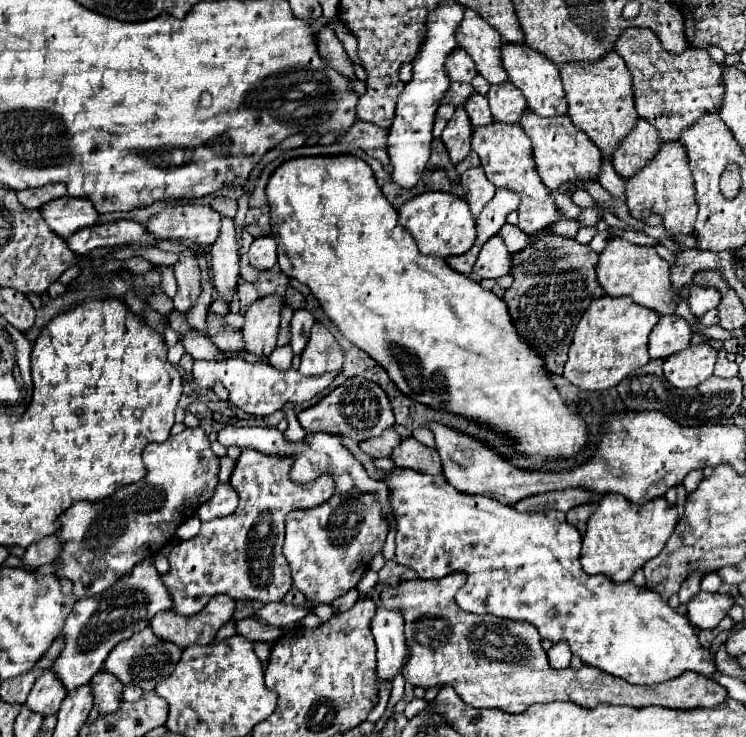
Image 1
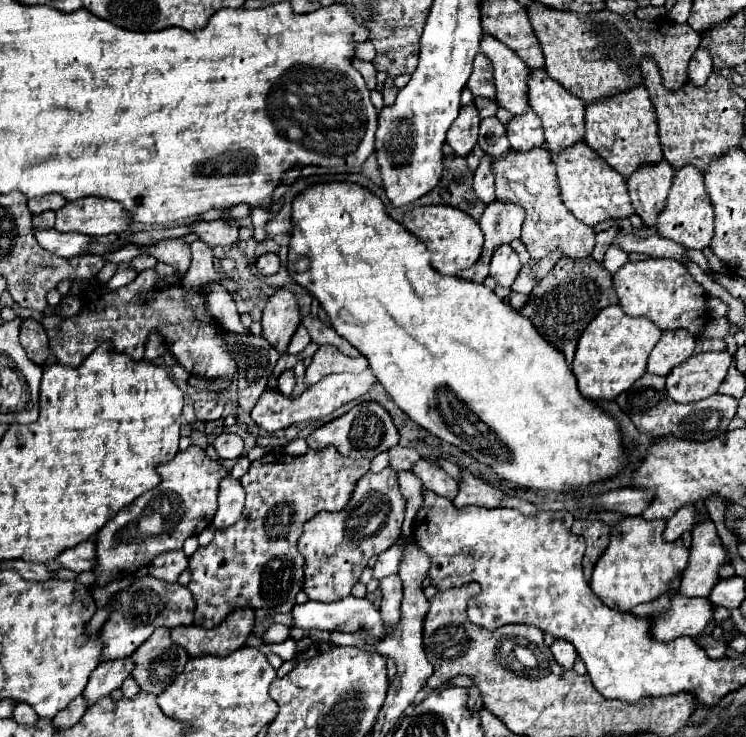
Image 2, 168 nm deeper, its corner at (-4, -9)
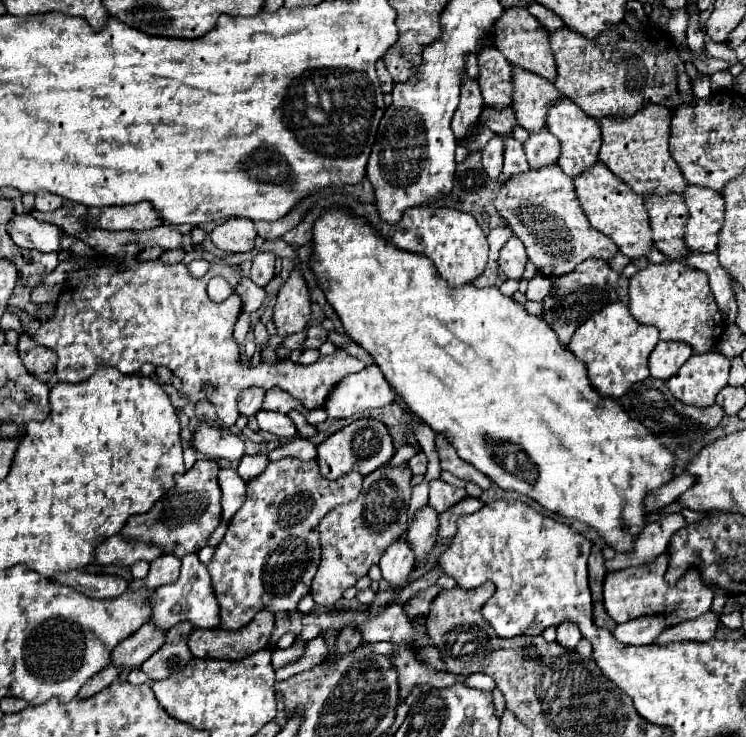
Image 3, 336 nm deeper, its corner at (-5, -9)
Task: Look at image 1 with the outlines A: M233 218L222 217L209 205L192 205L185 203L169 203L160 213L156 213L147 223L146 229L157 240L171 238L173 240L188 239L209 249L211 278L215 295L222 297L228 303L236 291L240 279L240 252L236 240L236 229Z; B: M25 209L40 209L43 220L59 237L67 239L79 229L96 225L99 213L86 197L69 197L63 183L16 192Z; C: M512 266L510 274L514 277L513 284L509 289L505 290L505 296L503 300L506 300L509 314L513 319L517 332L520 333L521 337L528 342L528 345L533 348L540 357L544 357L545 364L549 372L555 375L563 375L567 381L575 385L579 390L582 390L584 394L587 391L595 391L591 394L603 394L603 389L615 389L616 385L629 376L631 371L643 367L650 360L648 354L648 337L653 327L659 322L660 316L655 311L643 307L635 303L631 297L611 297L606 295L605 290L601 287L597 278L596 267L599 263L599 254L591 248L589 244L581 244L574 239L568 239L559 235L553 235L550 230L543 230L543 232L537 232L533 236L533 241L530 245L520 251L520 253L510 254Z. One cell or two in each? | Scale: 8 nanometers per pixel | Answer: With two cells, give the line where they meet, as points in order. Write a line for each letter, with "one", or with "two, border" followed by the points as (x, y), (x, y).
A: two, border (222, 217), (219, 234), (214, 243), (208, 248)
B: two, border (67, 194), (54, 198), (39, 208)
C: two, border (605, 295), (595, 298), (580, 316), (568, 347), (563, 374)

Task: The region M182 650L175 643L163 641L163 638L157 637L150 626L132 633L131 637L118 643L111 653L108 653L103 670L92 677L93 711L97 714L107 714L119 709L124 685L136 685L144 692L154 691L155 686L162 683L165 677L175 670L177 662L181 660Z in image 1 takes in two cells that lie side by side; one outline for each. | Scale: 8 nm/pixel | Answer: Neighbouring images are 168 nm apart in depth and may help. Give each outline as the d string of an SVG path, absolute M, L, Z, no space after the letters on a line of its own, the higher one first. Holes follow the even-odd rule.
M148 626L137 633L132 633L131 637L121 641L108 653L104 661L104 672L111 673L111 676L119 679L124 685L136 685L146 691L154 691L157 684L162 683L165 677L175 670L177 662L181 660L182 648L163 641L163 638L155 635L152 627Z
M102 670L92 677L91 684L94 695L93 711L95 713L114 713L114 710L119 709L124 686L119 679Z

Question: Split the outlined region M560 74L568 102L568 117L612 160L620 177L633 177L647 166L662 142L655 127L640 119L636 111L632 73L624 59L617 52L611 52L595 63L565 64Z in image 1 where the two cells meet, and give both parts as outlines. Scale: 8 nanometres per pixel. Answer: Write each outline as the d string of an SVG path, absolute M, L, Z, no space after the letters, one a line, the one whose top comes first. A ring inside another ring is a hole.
M617 52L608 53L595 63L565 64L560 68L568 102L568 117L608 158L619 142L629 135L640 119L634 100L632 73Z
M638 119L634 129L619 142L611 158L615 171L621 178L633 177L657 155L661 144L655 127L649 121Z

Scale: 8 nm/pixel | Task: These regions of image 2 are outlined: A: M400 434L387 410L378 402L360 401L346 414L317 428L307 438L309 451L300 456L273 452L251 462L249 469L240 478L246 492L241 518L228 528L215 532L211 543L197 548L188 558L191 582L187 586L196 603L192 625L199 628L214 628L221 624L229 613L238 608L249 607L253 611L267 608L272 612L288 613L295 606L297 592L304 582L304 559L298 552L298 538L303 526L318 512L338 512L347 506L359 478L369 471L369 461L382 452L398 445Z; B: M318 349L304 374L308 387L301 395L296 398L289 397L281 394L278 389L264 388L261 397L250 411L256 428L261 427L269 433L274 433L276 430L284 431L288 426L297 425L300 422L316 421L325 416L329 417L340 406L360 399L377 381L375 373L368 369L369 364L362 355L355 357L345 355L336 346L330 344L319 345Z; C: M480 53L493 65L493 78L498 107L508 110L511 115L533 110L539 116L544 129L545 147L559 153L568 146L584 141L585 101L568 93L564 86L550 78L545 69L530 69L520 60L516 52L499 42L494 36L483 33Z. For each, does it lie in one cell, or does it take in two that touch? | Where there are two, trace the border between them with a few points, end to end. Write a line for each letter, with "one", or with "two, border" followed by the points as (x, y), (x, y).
A: two, border (309, 449), (332, 445), (346, 457), (370, 460)
B: two, border (367, 369), (359, 372), (335, 372), (308, 386)
C: two, border (530, 69), (526, 78), (527, 103), (530, 108)

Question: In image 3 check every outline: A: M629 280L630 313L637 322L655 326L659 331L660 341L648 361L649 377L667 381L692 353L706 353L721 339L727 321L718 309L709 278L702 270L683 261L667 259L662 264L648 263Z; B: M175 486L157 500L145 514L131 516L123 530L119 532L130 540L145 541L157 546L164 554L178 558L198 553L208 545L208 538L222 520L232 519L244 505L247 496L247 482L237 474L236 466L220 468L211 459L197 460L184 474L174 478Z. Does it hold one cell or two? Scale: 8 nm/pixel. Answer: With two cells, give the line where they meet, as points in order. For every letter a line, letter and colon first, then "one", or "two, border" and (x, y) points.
A: two, border (660, 341), (683, 341), (691, 347), (693, 352)
B: two, border (221, 468), (217, 474), (217, 484), (221, 491), (220, 508), (223, 519)

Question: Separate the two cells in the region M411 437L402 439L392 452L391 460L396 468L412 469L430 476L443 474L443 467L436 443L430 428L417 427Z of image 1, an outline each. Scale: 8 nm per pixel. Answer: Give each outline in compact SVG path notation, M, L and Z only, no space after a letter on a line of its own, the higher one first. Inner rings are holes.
M417 427L413 430L413 434L411 435L414 439L417 439L420 443L425 445L426 447L435 448L436 443L433 432L430 431L430 428L426 427Z
M412 436L401 440L392 452L391 460L396 468L412 469L430 476L443 474L441 459L436 449L426 447Z

